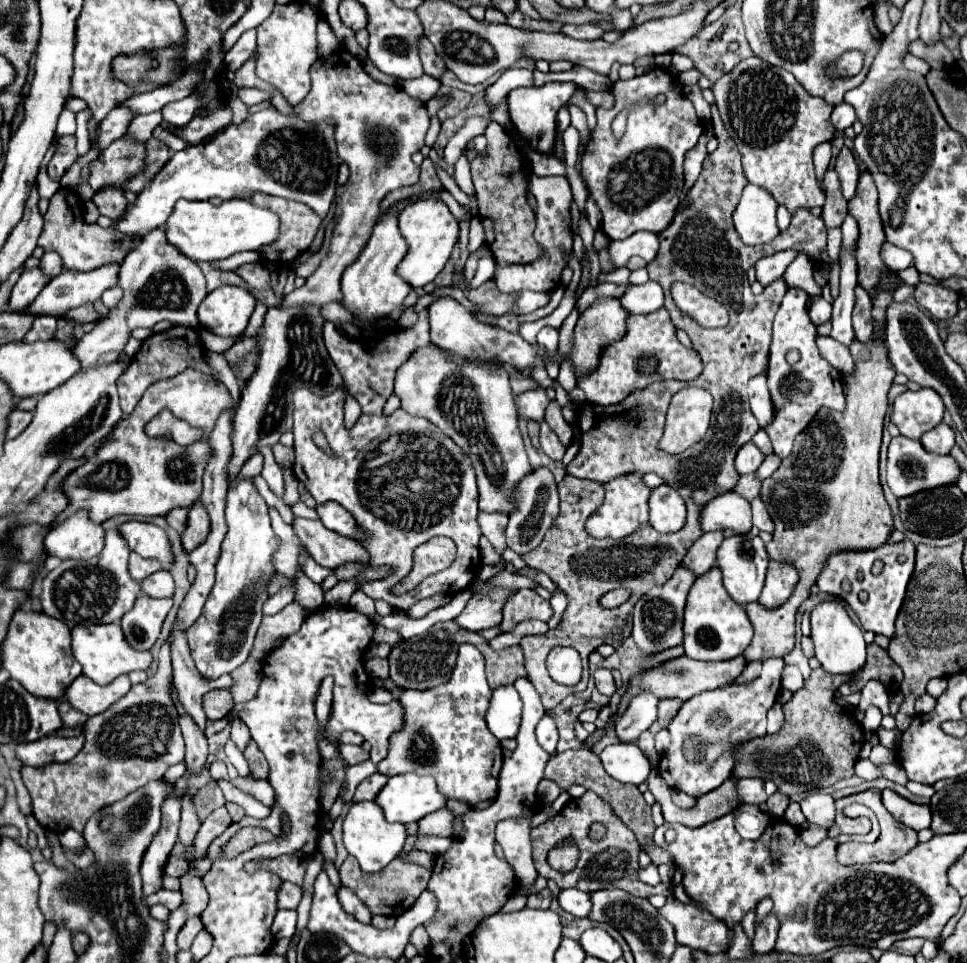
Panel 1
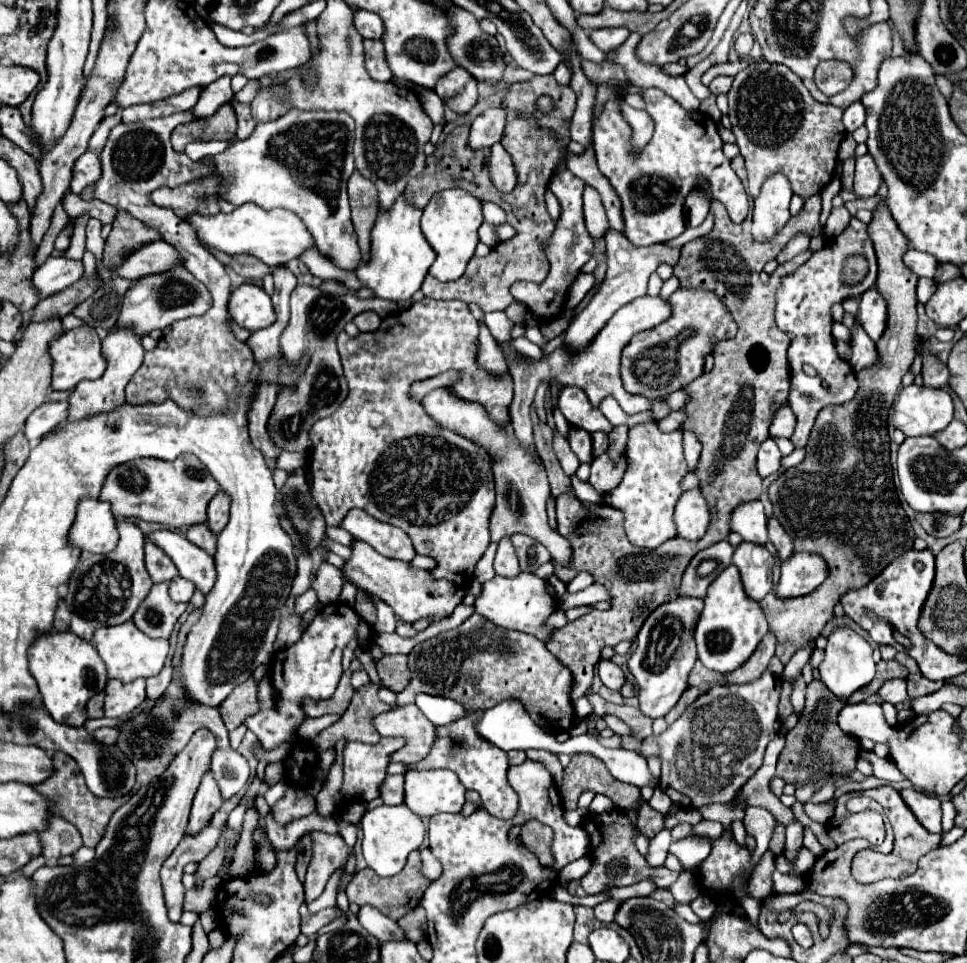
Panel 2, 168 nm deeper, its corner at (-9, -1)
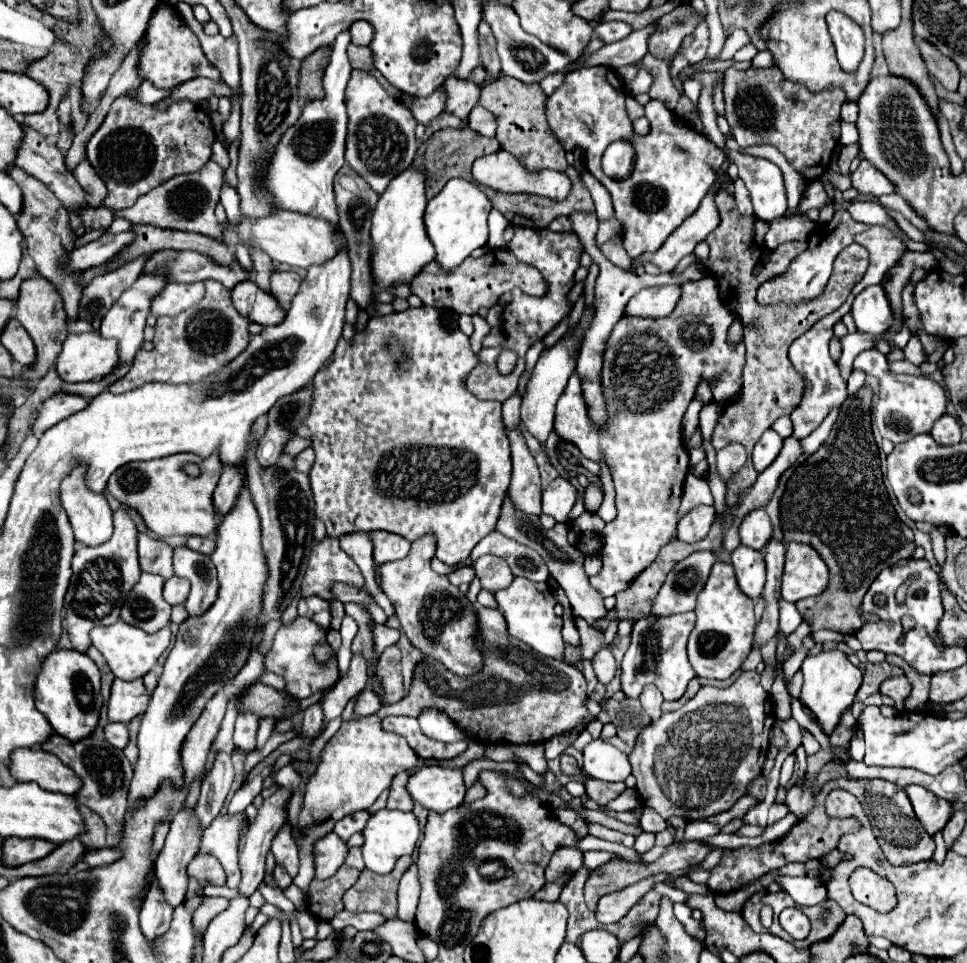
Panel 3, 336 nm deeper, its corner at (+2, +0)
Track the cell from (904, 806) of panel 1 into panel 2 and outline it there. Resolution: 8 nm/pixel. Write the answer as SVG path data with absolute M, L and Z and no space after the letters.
M903 789L901 797L927 831L941 833L941 801L935 795L927 795L917 789Z

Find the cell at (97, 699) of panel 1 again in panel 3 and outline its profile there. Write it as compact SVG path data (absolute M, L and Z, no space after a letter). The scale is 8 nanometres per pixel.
M116 678L108 700L108 720L128 722L146 710L148 700L150 700L150 694L146 692L142 678L130 680L130 682Z

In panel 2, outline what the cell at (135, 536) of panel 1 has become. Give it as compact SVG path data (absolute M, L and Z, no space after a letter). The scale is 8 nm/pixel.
M155 531L151 539L171 557L171 561L179 569L179 575L193 581L203 595L207 595L213 589L217 581L217 571L215 561L209 553L205 553L187 537L175 531Z

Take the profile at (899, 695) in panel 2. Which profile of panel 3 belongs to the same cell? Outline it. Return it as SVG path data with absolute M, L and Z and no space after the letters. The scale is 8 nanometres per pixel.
M898 676L898 678L888 678L880 684L880 694L890 696L896 702L896 710L902 710L902 702L910 692L910 682L906 676Z

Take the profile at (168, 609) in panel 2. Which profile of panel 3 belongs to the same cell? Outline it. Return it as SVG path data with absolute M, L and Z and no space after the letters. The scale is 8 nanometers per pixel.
M142 574L122 606L122 620L148 634L168 626L172 606L162 598L164 580L154 574Z

